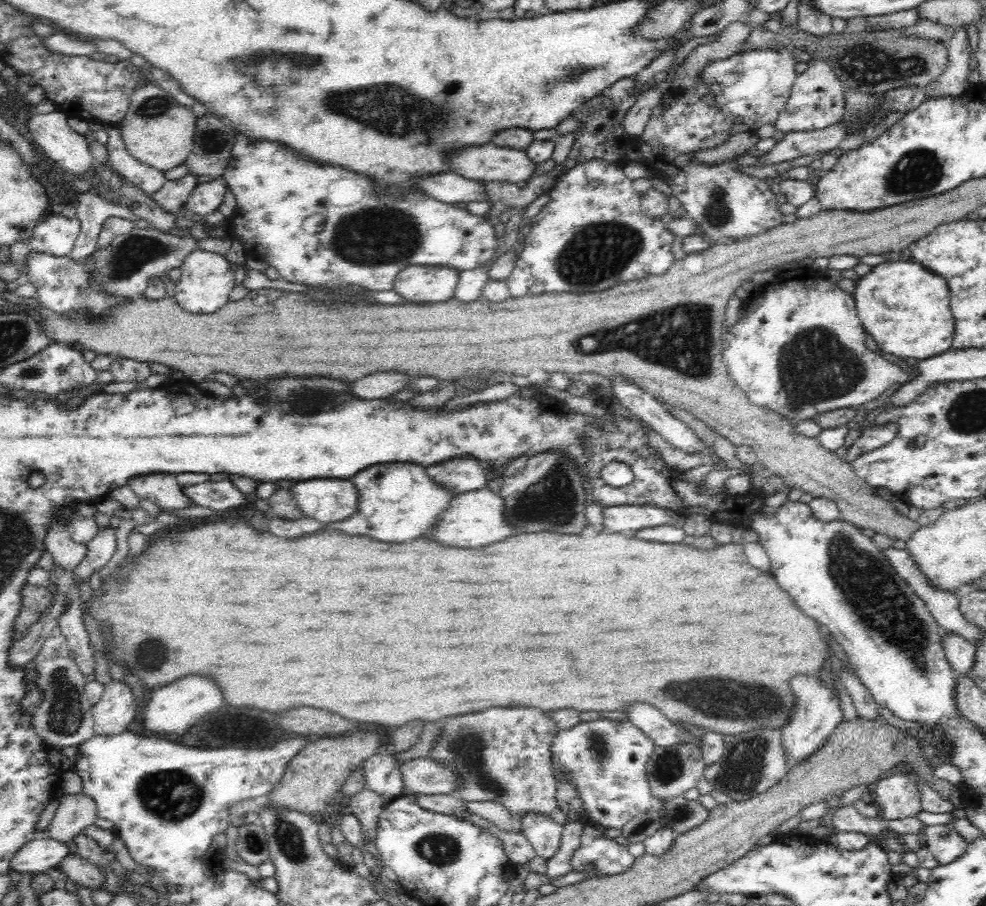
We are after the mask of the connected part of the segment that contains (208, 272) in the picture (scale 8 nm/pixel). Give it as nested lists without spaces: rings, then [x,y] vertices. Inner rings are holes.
[[[198,248],[183,258],[179,270],[180,279],[172,284],[170,294],[180,307],[192,314],[212,314],[220,310],[229,301],[228,295],[236,287],[235,272],[224,255]]]

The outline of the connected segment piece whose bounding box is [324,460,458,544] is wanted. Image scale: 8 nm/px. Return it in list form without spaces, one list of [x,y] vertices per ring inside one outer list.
[[[378,462],[372,466],[366,466],[364,470],[356,472],[351,482],[356,486],[359,494],[358,510],[351,514],[346,520],[332,523],[324,527],[338,530],[350,536],[370,536],[378,542],[408,542],[416,538],[426,538],[428,530],[434,528],[446,509],[449,509],[450,502],[458,495],[442,485],[438,485],[421,464],[415,462]]]

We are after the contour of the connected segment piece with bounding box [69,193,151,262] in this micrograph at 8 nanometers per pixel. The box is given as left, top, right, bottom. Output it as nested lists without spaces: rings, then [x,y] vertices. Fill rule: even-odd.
[[[77,193],[76,215],[81,230],[69,257],[74,261],[84,260],[96,250],[101,229],[107,218],[118,217],[133,222],[136,228],[151,228],[146,220],[136,217],[127,207],[118,206],[94,193]]]

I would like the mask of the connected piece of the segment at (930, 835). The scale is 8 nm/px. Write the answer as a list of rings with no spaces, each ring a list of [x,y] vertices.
[[[951,825],[925,826],[923,832],[926,835],[926,846],[940,866],[954,862],[966,852],[969,845]]]

